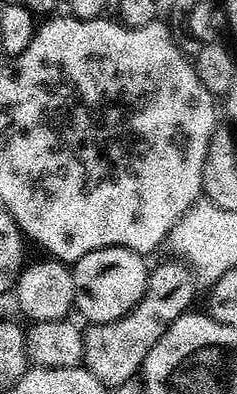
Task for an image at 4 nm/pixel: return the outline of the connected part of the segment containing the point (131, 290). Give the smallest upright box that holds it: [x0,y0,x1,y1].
[73,248,149,325]

